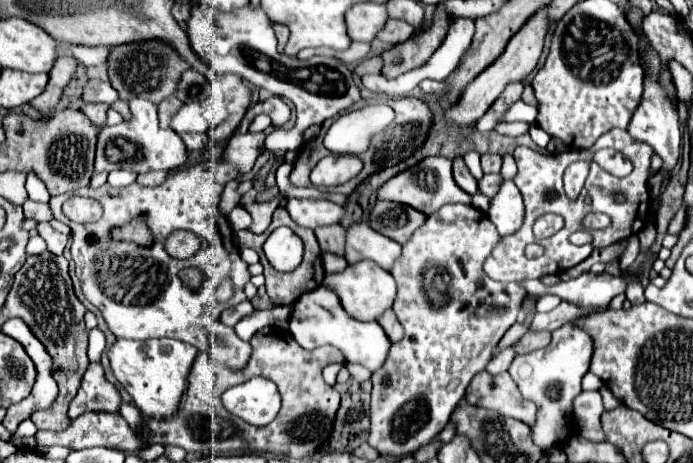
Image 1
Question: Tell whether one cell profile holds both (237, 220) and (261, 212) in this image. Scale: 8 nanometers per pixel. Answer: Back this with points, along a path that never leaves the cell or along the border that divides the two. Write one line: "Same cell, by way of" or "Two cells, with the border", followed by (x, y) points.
Two cells, with the border (242, 206), (245, 210), (249, 212), (249, 215), (251, 215), (251, 217), (253, 218), (253, 223), (250, 229)

